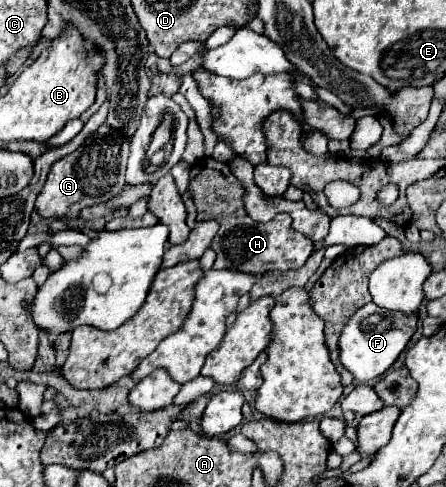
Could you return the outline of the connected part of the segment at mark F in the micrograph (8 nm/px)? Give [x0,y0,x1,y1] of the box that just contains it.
[338,303,418,383]

